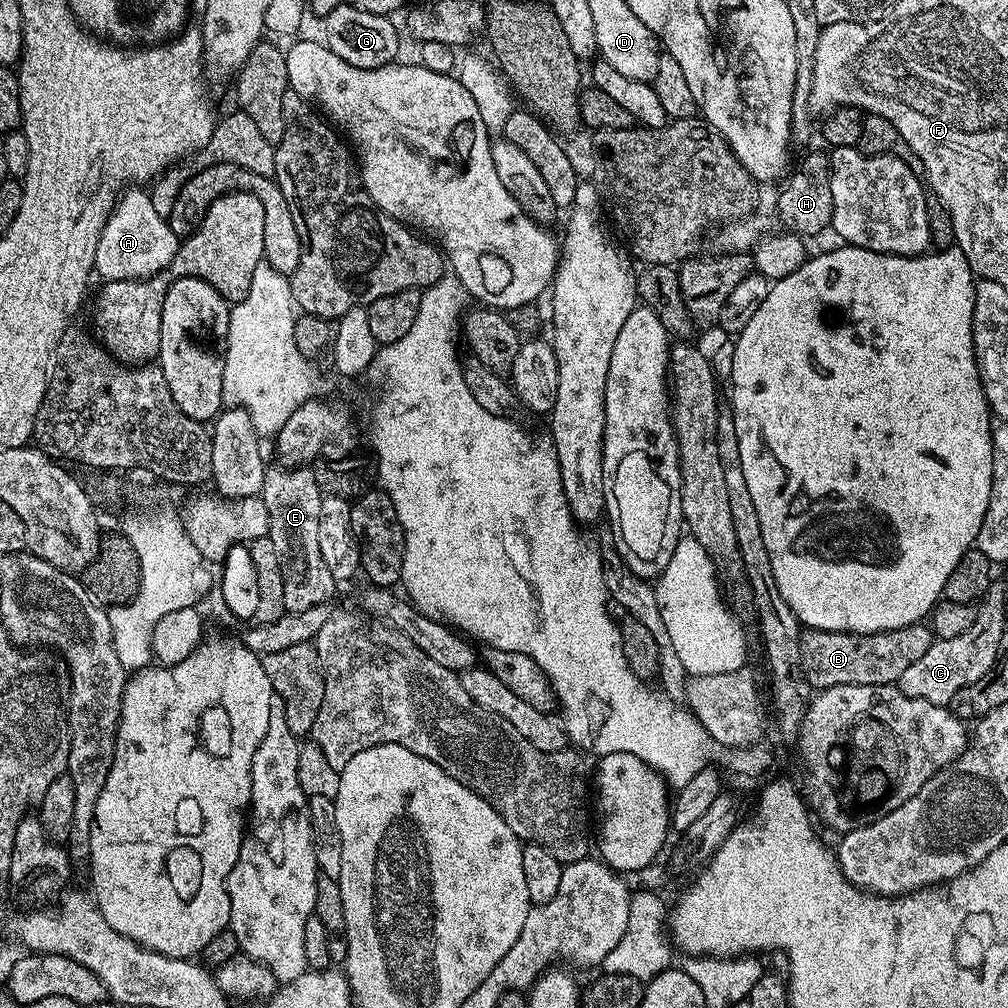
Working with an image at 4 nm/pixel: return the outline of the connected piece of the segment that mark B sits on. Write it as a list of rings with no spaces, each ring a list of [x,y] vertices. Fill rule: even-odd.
[[[923,623],[874,635],[842,634],[840,632],[803,629],[800,633],[800,674],[814,690],[836,685],[882,685],[897,683],[903,671],[918,662],[932,645],[931,627]]]

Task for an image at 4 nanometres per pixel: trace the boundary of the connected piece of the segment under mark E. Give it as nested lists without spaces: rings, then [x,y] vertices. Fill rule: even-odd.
[[[308,466],[269,467],[264,474],[262,499],[270,520],[267,539],[274,542],[282,566],[282,594],[285,612],[310,610],[310,606],[328,604],[338,589],[330,576],[329,567],[322,562],[318,547],[318,514],[321,513],[322,493]]]

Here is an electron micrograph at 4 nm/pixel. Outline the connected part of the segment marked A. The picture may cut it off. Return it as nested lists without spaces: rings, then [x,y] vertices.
[[[129,186],[123,189],[98,238],[94,272],[97,277],[101,276],[101,281],[146,280],[154,273],[161,272],[180,248],[180,240],[174,230],[170,230],[167,219],[154,211],[151,195],[140,188],[143,187]]]

